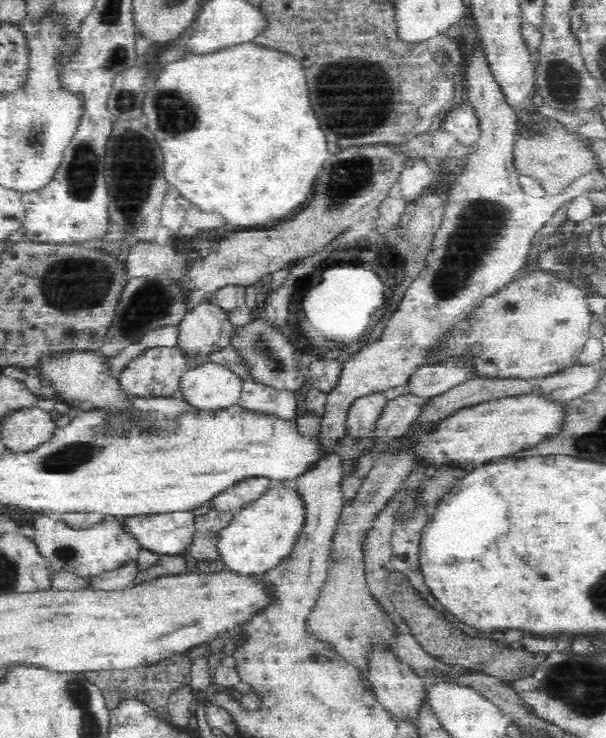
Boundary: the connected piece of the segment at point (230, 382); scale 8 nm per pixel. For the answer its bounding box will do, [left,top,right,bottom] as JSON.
[178,362,244,410]

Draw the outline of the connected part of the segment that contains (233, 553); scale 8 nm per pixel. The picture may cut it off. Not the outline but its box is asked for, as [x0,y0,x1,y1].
[218,482,306,574]

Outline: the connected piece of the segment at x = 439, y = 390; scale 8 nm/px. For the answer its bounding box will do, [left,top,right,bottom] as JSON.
[404,360,470,399]

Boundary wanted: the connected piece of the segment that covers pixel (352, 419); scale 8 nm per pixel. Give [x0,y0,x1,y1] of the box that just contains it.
[347,391,388,437]

